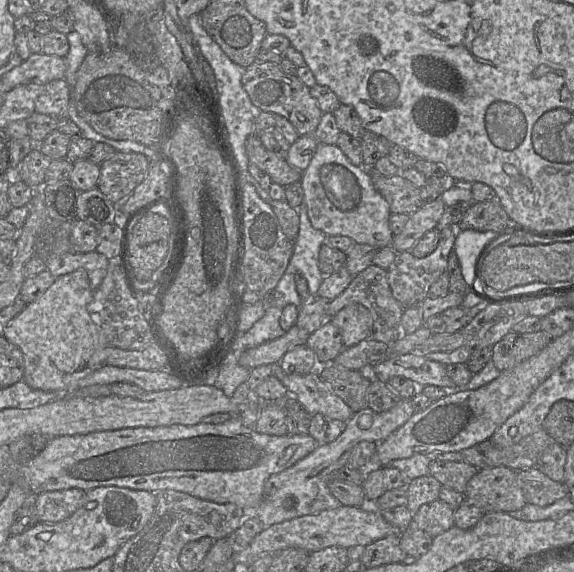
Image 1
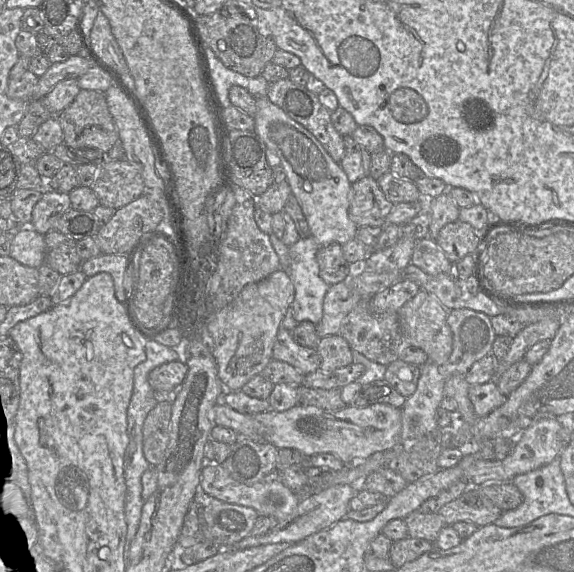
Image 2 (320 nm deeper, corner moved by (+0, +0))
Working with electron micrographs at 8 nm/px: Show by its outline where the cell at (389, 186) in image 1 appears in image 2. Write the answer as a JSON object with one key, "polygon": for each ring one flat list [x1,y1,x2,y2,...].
{"polygon":[[370,175,352,184,349,217,358,227,383,227,393,205]]}

